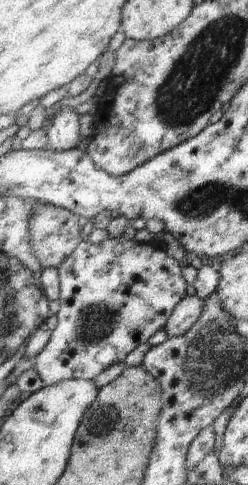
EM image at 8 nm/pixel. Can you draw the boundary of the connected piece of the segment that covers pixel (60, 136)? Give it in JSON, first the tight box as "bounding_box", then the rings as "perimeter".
{"bounding_box":[46,107,81,152],"perimeter":[[[63,107],[55,114],[46,128],[47,138],[49,138],[47,149],[55,152],[77,149],[79,136],[81,136],[79,116],[73,108],[69,107]]]}

